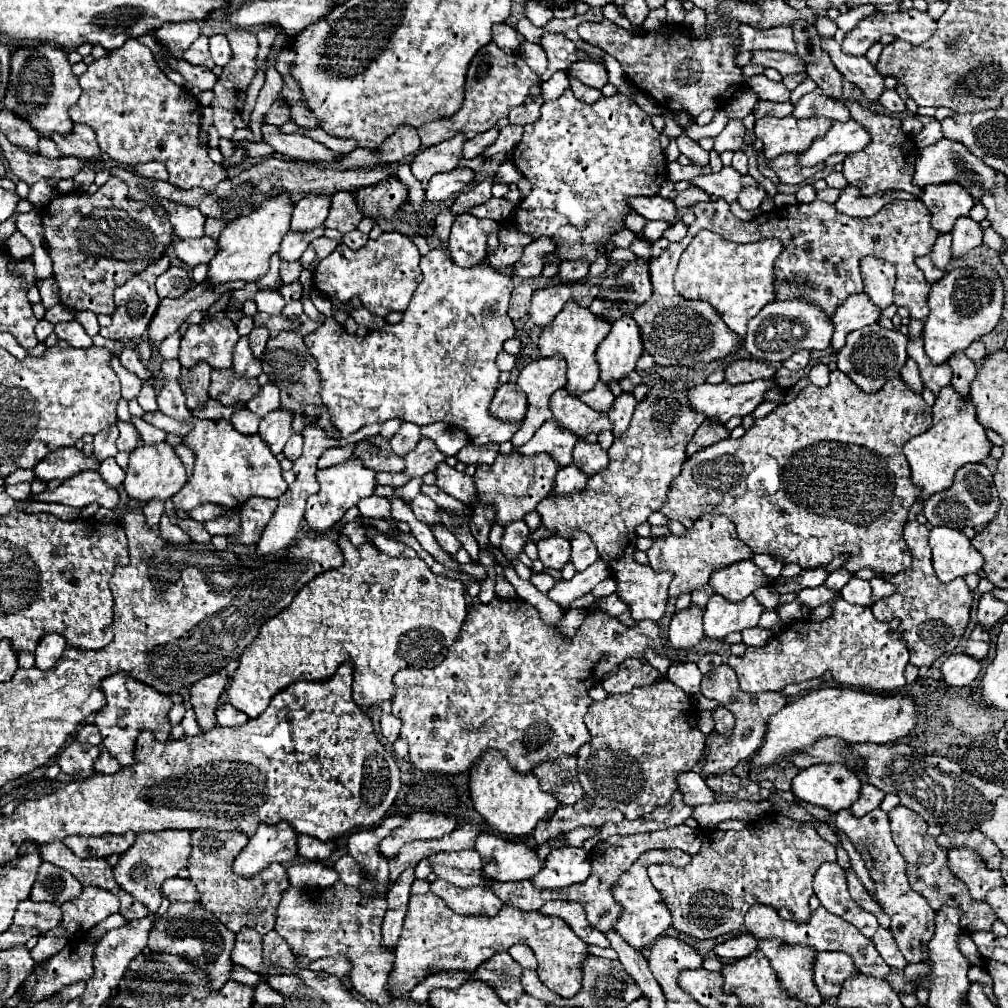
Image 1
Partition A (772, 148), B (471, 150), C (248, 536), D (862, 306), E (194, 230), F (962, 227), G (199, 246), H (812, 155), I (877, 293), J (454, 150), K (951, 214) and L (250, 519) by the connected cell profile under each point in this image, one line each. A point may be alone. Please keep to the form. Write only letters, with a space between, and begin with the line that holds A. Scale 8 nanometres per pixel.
A
B
C L
D
E
F
G
H
I
J
K

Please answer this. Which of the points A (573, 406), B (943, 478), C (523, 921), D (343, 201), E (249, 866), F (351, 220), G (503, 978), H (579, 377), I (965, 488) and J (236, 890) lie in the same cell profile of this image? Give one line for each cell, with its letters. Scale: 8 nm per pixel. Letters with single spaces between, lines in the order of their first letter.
A
B
C
D F
E
G
H
I
J

